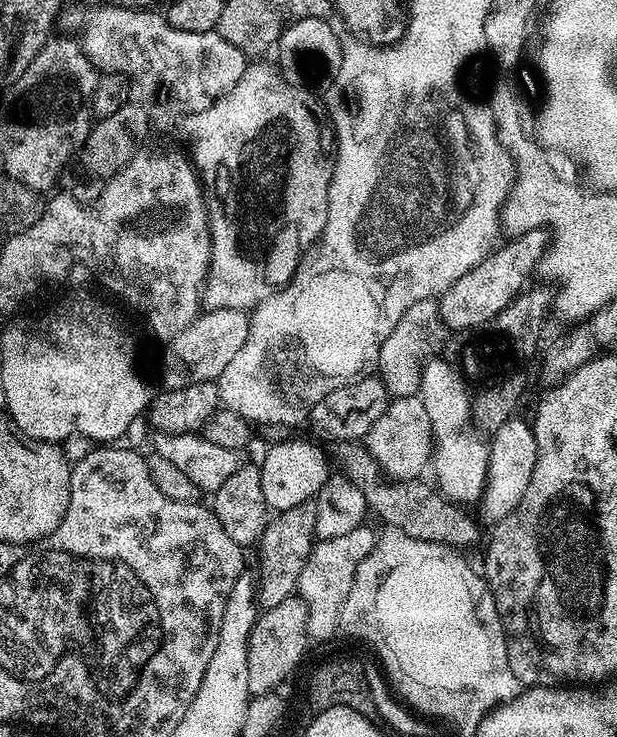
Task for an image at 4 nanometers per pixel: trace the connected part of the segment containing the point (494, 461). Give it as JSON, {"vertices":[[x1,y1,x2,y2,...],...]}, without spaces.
{"vertices":[[509,418,498,431,491,433,488,449,488,477,484,483,484,493,479,498,479,519,485,525,495,526,499,520,506,518,518,502,522,502,522,494,526,494,526,486,530,486,530,474,534,474,536,461,536,439,532,433,532,425,526,419]]}

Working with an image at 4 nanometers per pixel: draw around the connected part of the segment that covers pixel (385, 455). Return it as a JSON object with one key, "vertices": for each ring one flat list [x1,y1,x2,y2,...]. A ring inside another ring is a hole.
{"vertices":[[419,395,398,396,389,403,388,408,370,426,364,435,363,445,368,453,378,462,381,472,394,480,415,480,423,477,429,467,434,451,430,414,426,414,426,406,421,402]]}

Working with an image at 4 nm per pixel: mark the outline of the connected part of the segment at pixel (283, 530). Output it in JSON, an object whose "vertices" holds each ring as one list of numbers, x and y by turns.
{"vertices":[[315,503,299,504,285,512,277,512,269,519,268,529,259,541,260,576,258,575,258,600,264,608,278,606,278,602,296,592,296,583,302,574,314,547,316,531]]}

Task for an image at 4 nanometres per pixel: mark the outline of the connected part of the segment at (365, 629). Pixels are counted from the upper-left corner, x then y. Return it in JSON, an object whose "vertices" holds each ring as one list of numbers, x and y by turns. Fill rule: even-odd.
{"vertices":[[384,530,379,533,376,545,362,558,362,562,356,571,354,586,350,586,350,594,346,598,346,606,342,606,342,618,340,619,343,631,355,636,357,641,364,639,376,640,376,644,384,644,384,652,396,660,396,664,404,664,408,668,408,676,416,676,416,680,424,680,424,684,432,684,432,688,452,688,452,692,468,692,472,696,472,704,480,708,480,712,486,716,494,708,508,703,514,697,519,696,522,686,518,678,514,678,514,670,510,670,508,661,508,635,504,632,504,624,496,609,496,603,492,597,492,591,488,589,488,581,479,571,476,572,463,560,457,549,450,548,446,544,435,544,426,540,407,536,406,533,397,530]]}

